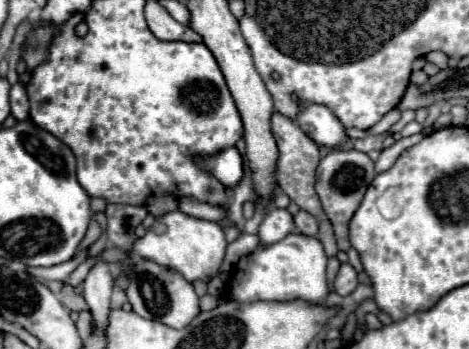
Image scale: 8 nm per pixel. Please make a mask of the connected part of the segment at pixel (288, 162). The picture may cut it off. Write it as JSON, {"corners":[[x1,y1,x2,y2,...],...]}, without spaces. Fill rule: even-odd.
{"corners":[[274,113,272,115,272,135,276,139,276,145,278,145,278,161,276,161,276,169,274,169,274,177,276,177,276,183,280,185,280,189,304,211,312,213,314,217,320,217,320,243,324,245,324,251,326,251,326,257,336,257,338,249,336,249,336,241,334,241,334,235,332,235,332,229,330,229,330,223,326,221,324,217,324,211,320,207,320,201,318,201,318,195,314,191,314,173,316,173,316,167,318,167,318,161,320,161,320,151,318,151,318,145,288,117,280,115,280,113]]}

